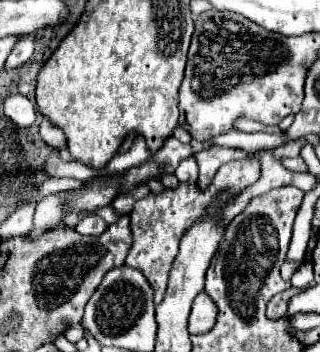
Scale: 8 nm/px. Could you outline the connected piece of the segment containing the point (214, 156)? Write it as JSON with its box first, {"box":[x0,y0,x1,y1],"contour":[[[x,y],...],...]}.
{"box":[195,147,247,189],"contour":[[[211,147],[207,151],[195,153],[195,159],[199,163],[199,181],[197,185],[203,189],[207,187],[207,181],[213,179],[213,175],[217,173],[217,169],[221,167],[221,159],[223,161],[231,161],[231,159],[245,159],[247,153],[241,149],[229,149],[229,147]]]}

